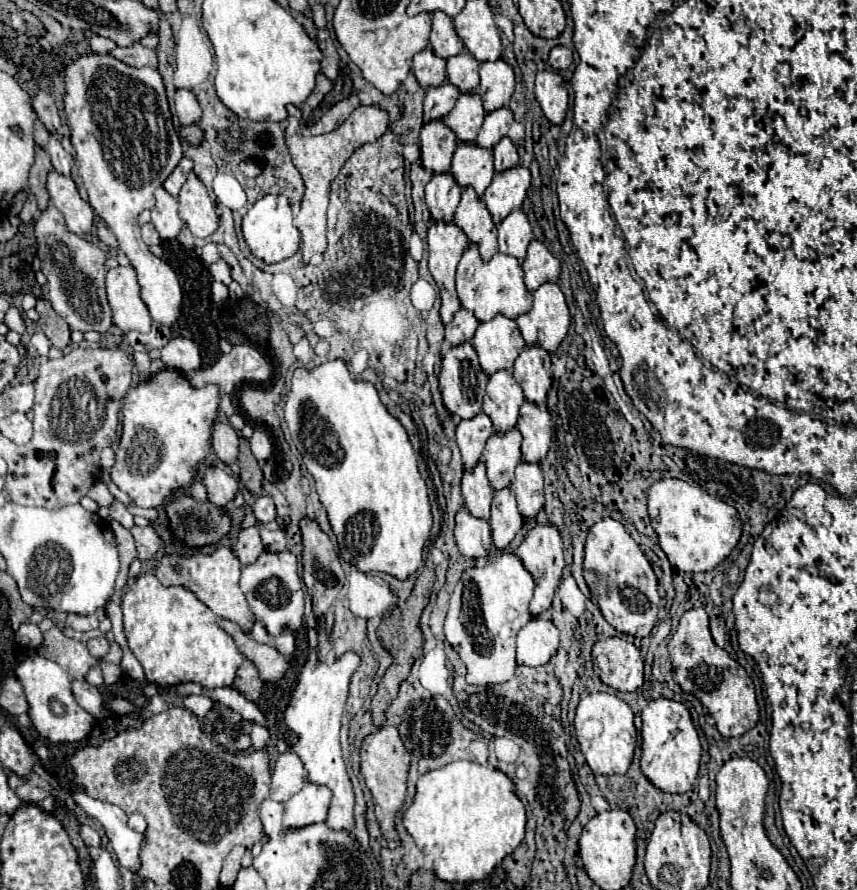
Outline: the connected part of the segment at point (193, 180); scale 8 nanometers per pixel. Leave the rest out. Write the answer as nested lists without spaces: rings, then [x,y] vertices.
[[[191,173],[179,191],[179,217],[189,225],[195,237],[209,237],[219,227],[219,215],[215,211],[215,201],[207,193],[203,181]]]

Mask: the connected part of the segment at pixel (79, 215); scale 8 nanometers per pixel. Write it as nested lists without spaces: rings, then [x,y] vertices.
[[[51,171],[47,179],[47,191],[51,195],[51,203],[63,213],[67,229],[77,235],[87,235],[93,227],[93,209],[79,197],[73,179]]]

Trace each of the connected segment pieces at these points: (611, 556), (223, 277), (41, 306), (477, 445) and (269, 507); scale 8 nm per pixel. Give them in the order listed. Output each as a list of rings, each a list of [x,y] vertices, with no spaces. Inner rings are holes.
[[[601,519],[589,529],[585,541],[585,563],[583,563],[585,581],[589,585],[591,595],[597,599],[599,609],[609,625],[617,631],[647,637],[657,623],[657,605],[659,605],[659,585],[657,577],[633,541],[633,537],[625,531],[625,527],[615,519]]]
[[[219,259],[219,261],[215,261],[211,267],[209,267],[209,271],[211,271],[211,275],[217,279],[217,281],[221,281],[221,283],[225,283],[225,285],[229,285],[233,279],[231,279],[231,269],[229,269],[229,265],[225,263],[225,259]]]
[[[39,299],[37,301],[37,313],[39,313],[39,327],[43,329],[43,333],[49,337],[49,341],[59,347],[65,349],[71,341],[71,329],[67,329],[67,323],[53,311],[51,303],[47,299]]]
[[[481,413],[473,419],[461,419],[457,425],[457,445],[461,449],[463,465],[473,467],[481,459],[485,441],[493,435],[493,423],[489,415]]]
[[[261,495],[253,503],[253,515],[259,523],[269,523],[275,521],[275,505],[269,495]]]

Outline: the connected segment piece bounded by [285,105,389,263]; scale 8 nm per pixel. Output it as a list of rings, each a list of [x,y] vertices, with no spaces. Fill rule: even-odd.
[[[375,105],[357,107],[341,127],[337,127],[335,131],[327,135],[303,137],[297,125],[293,129],[285,127],[285,141],[287,141],[289,153],[305,181],[305,195],[301,199],[301,211],[295,217],[295,227],[301,231],[301,249],[303,249],[305,263],[309,263],[313,255],[325,253],[325,247],[327,247],[327,205],[329,205],[331,181],[339,175],[341,167],[345,165],[349,155],[357,151],[357,147],[363,147],[365,143],[375,143],[387,131],[387,127],[389,127],[389,115]]]

